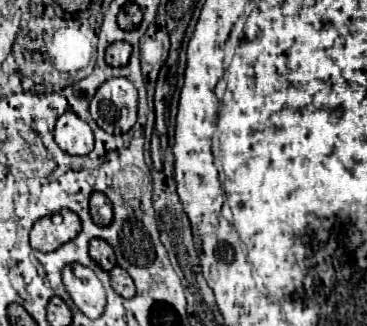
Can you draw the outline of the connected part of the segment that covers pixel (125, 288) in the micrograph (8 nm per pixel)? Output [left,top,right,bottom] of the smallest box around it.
[110,266,136,298]

